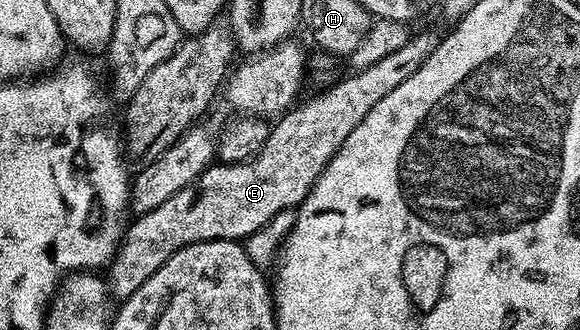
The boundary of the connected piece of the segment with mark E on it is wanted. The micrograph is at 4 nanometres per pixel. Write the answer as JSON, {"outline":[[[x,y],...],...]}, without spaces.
{"outline":[[[412,35],[401,50],[337,81],[308,104],[300,103],[284,112],[271,124],[265,146],[261,146],[252,160],[243,164],[212,163],[194,184],[185,186],[185,190],[177,190],[177,194],[161,202],[157,210],[135,216],[128,223],[123,241],[105,272],[112,297],[119,302],[129,299],[156,270],[173,258],[173,254],[177,254],[177,250],[185,246],[210,240],[243,242],[261,230],[273,214],[281,214],[281,210],[290,208],[298,209],[325,166],[329,166],[333,154],[337,154],[345,138],[357,130],[357,122],[361,122],[361,118],[365,118],[365,114],[369,114],[369,110],[373,110],[385,94],[397,90],[409,74],[417,74],[436,43],[436,37]]]}

